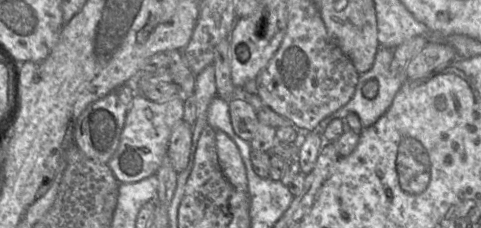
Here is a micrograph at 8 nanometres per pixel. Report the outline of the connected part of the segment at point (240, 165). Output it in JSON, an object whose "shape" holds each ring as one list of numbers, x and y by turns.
{"shape":[[216,130,216,148,225,178,237,190,248,193,246,167,235,142,225,132]]}

